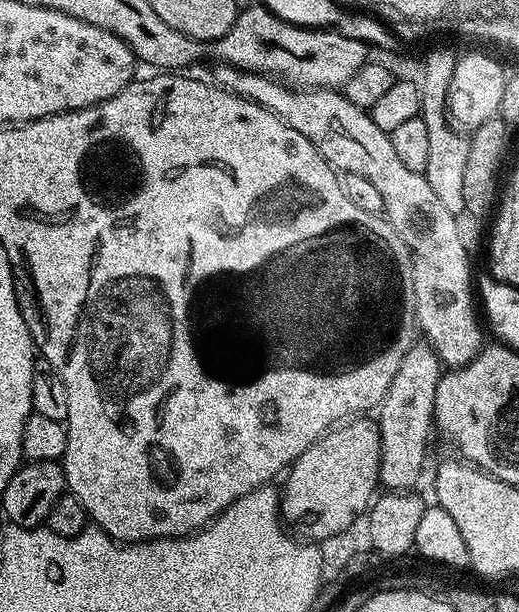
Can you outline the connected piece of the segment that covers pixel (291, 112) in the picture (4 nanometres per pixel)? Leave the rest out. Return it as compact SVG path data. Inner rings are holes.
M219 65L216 68L213 76L215 86L269 109L269 113L281 117L281 121L285 121L289 129L297 129L301 137L305 137L313 144L321 153L321 157L325 157L325 161L330 163L336 172L357 173L383 194L382 214L391 224L392 232L399 236L399 242L409 252L409 288L415 294L415 321L422 338L437 353L439 362L444 368L464 367L466 363L473 361L473 357L483 349L485 340L483 340L484 328L477 314L477 299L473 294L471 263L467 260L467 251L463 248L463 239L459 236L458 225L455 224L458 223L456 216L451 215L449 209L441 205L441 201L437 201L427 176L421 171L408 169L397 158L390 134L377 129L370 114L364 108L353 105L353 101L349 101L342 90L325 87L300 89L270 75L258 75L255 71L243 71L239 67L226 65Z

